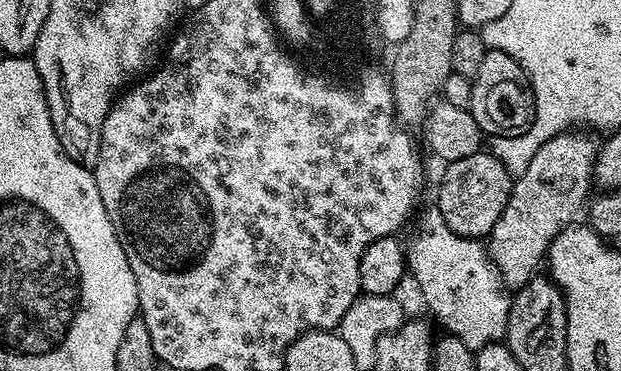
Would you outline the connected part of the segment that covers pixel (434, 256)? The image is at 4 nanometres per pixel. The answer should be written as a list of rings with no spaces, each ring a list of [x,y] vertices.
[[[436,205],[423,215],[419,233],[408,247],[407,268],[414,277],[429,309],[446,325],[446,331],[460,339],[470,350],[477,353],[483,347],[501,342],[507,331],[511,296],[502,286],[498,269],[491,260],[487,248],[477,239],[460,236],[448,227]]]

